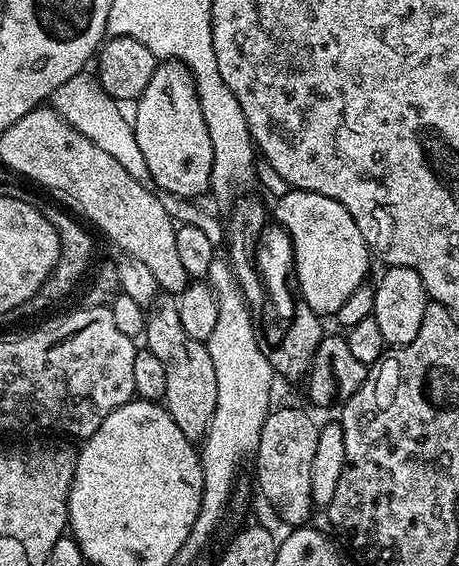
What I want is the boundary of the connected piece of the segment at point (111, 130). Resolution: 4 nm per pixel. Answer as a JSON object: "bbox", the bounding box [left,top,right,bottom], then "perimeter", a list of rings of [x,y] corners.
{"bbox":[51,71,155,192],"perimeter":[[[89,71],[78,73],[68,82],[63,83],[61,87],[54,92],[51,98],[52,108],[62,115],[75,130],[80,131],[87,139],[97,144],[101,151],[106,151],[121,167],[125,168],[133,179],[146,190],[154,192],[155,180],[152,172],[146,166],[145,155],[141,152],[141,147],[137,144],[135,128],[132,122],[123,115],[120,104],[108,96],[100,88],[96,76]]]}

